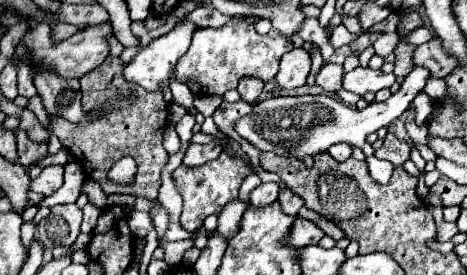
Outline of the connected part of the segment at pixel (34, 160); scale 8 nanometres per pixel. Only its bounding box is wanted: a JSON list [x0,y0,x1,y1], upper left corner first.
[16,130,48,168]

